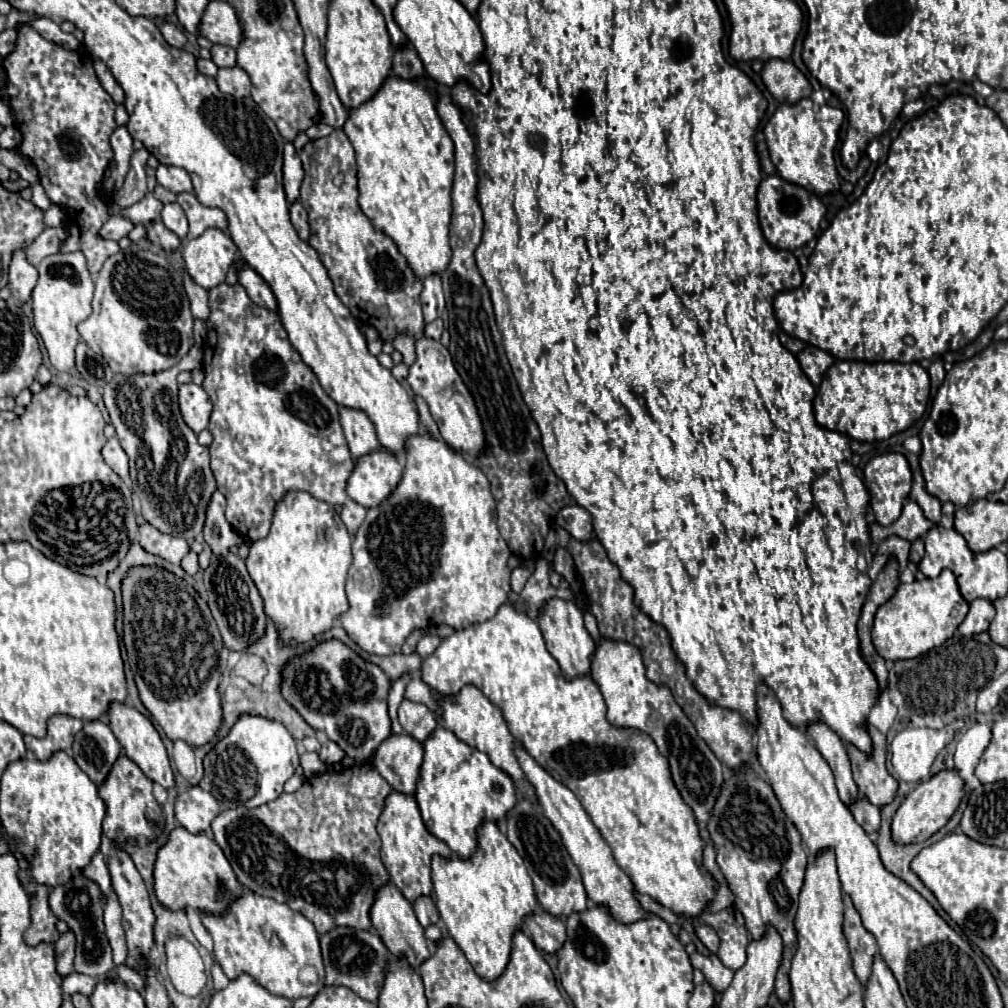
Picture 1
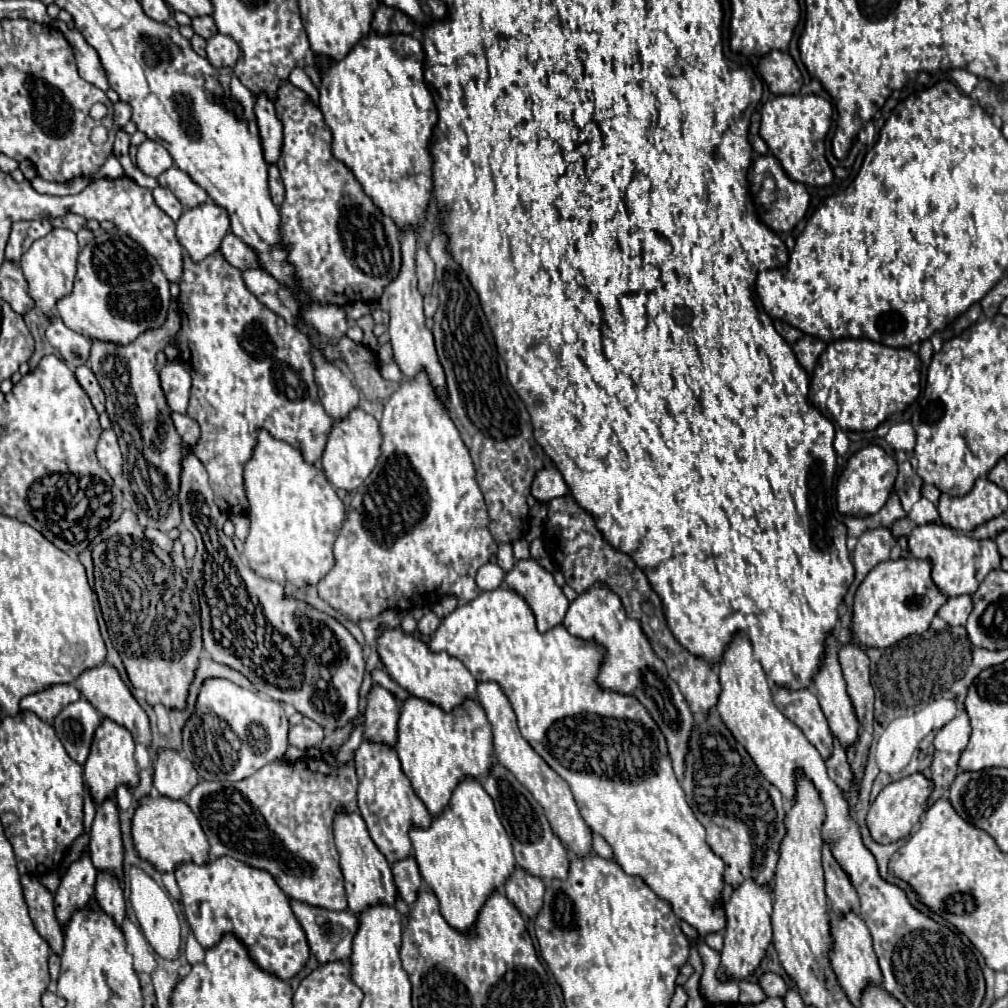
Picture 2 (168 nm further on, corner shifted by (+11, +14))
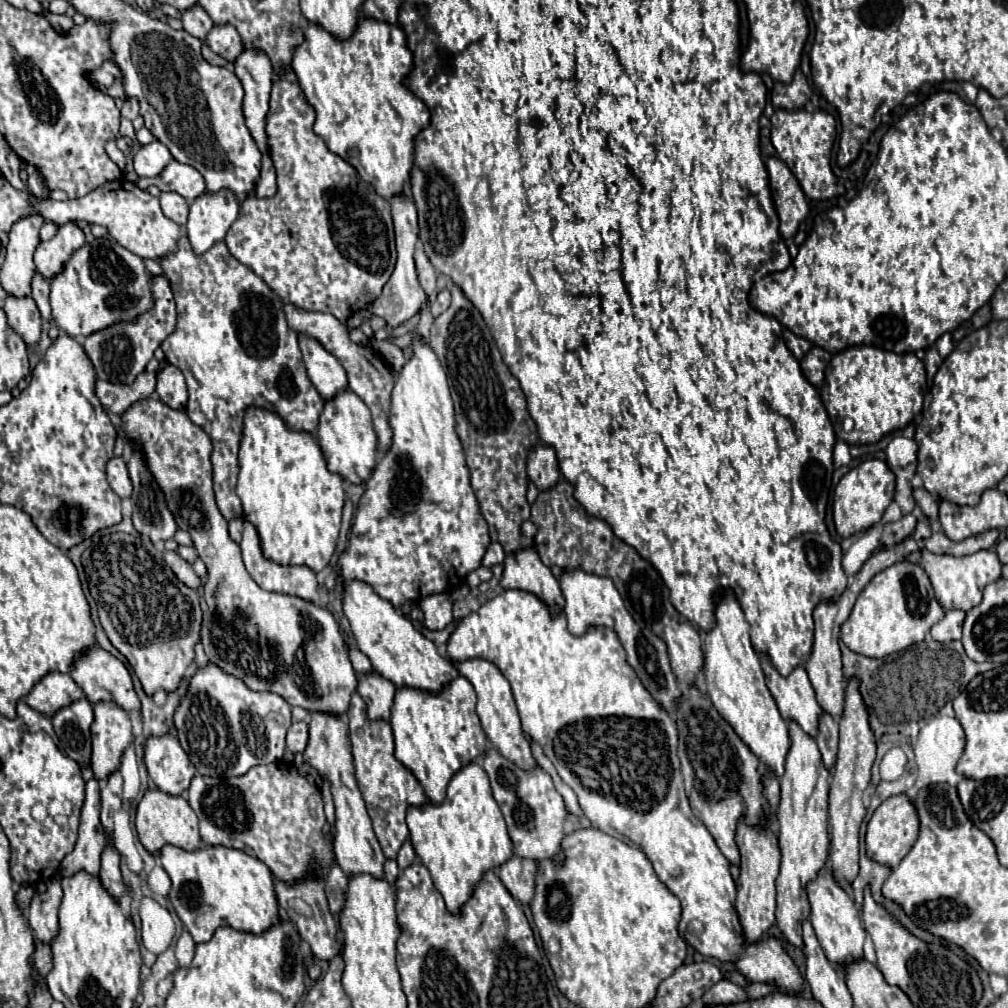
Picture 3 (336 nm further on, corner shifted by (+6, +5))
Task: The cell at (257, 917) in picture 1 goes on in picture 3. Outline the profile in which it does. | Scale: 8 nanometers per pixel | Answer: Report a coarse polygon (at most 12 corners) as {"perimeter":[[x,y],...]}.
{"perimeter":[[227,846],[159,858],[195,942],[279,922],[273,876]]}

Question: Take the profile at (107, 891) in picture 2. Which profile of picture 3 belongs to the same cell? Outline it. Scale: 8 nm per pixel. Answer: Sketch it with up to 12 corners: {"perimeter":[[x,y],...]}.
{"perimeter":[[113,840],[101,854],[99,878],[115,898],[121,898],[123,876]]}

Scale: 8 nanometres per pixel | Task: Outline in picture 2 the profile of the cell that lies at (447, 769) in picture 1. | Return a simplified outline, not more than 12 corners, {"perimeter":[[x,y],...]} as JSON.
{"perimeter":[[410,697],[396,753],[440,817],[464,779],[494,767],[490,723],[466,701]]}

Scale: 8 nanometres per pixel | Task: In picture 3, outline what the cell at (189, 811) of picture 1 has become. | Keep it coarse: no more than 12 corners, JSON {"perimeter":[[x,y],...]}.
{"perimeter":[[173,730],[145,740],[149,778],[167,794],[181,794],[195,766]]}

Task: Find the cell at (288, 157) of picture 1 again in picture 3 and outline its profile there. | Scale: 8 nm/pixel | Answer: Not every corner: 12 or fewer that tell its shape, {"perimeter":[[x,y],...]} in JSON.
{"perimeter":[[243,48],[233,62],[243,116],[267,152],[265,116],[273,66],[263,50]]}

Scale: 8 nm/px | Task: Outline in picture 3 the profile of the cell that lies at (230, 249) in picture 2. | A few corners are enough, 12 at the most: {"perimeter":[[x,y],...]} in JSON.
{"perimeter":[[273,80],[273,198],[229,252],[283,302],[347,322],[395,266],[387,200]]}

